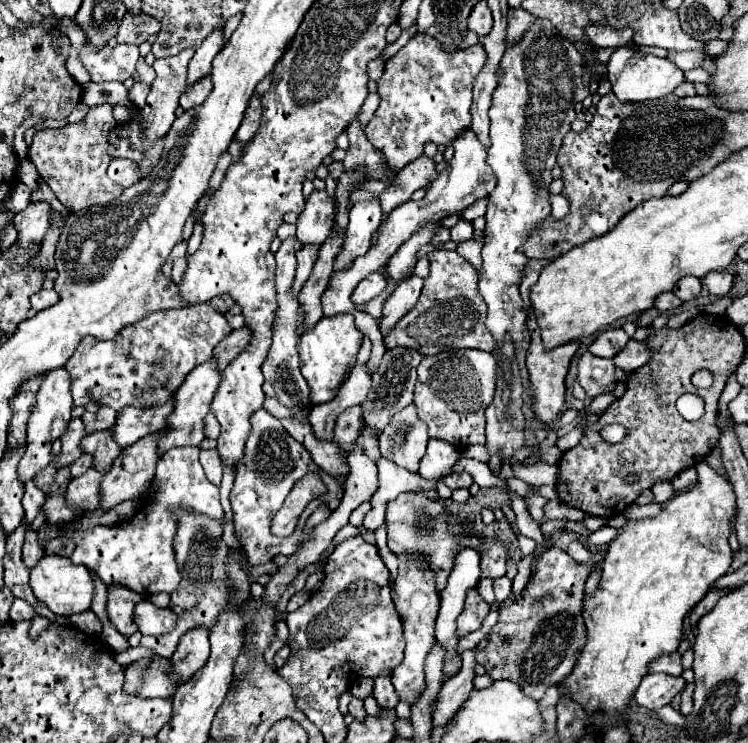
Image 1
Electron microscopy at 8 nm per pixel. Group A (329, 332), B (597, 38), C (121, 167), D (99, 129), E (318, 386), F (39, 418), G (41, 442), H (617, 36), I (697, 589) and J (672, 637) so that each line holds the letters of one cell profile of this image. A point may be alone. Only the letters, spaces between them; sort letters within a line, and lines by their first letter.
A E
B H
C
D
F G
I J

